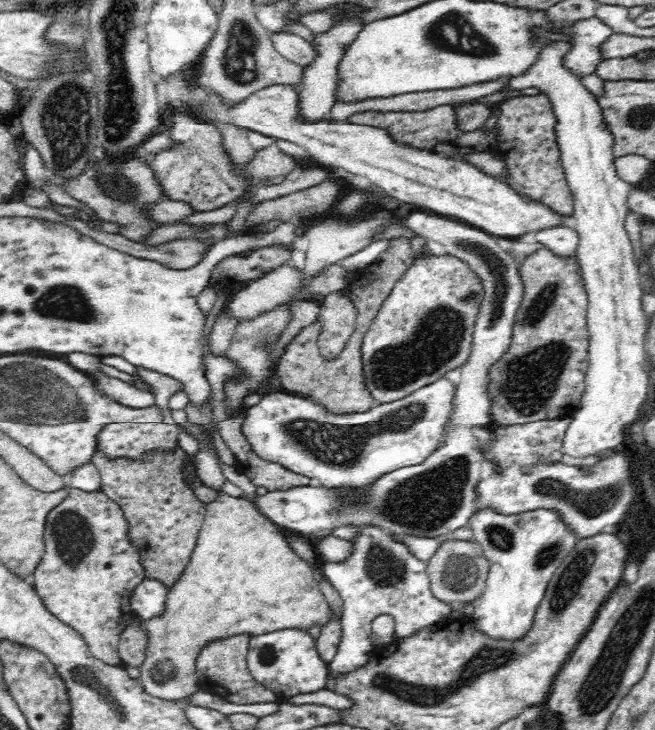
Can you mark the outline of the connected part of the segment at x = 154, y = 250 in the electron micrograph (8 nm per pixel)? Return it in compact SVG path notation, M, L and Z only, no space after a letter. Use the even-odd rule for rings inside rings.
M52 212L52 216L48 216L46 220L66 224L66 226L70 226L72 230L78 230L80 234L88 234L88 238L96 238L96 242L102 242L104 246L110 246L110 248L114 248L114 250L132 254L132 256L136 256L136 258L160 262L162 266L166 266L166 268L170 268L170 270L188 270L188 268L198 266L198 264L206 258L206 254L210 252L210 248L214 246L214 244L210 244L210 242L204 242L204 240L198 238L198 236L188 236L188 238L184 236L184 238L174 238L174 240L168 240L168 242L162 242L162 244L156 244L156 246L148 246L146 242L144 242L144 244L132 242L132 240L124 238L122 234L108 234L108 232L102 232L102 230L92 230L84 220L66 220L66 218L62 218L62 216L56 214L56 212Z

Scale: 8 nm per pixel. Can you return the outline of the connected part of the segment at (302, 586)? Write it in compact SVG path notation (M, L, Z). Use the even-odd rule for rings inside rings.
M222 494L222 498L210 506L206 506L208 514L204 526L198 534L198 542L194 552L184 568L184 574L168 588L164 610L154 618L140 618L134 614L134 620L140 624L146 634L146 656L140 668L140 680L148 694L178 702L200 692L200 676L196 674L196 660L204 646L216 644L222 640L238 638L238 636L262 636L276 630L310 630L318 626L320 630L332 620L332 610L320 592L320 576L318 572L300 558L282 530L270 522L254 502L242 498L230 498Z

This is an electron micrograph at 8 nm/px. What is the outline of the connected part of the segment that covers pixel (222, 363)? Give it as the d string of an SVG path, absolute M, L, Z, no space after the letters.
M206 352L204 358L204 370L206 370L206 378L212 386L212 394L214 394L214 400L212 402L212 408L214 408L214 418L216 422L222 422L226 420L228 416L226 410L224 410L224 392L222 392L222 384L230 378L238 378L240 376L240 370L236 368L236 364L232 364L230 360L224 360L224 356L214 356L212 352Z

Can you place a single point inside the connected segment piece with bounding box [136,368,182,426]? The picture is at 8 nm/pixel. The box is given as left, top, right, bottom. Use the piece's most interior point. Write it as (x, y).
(164, 387)

